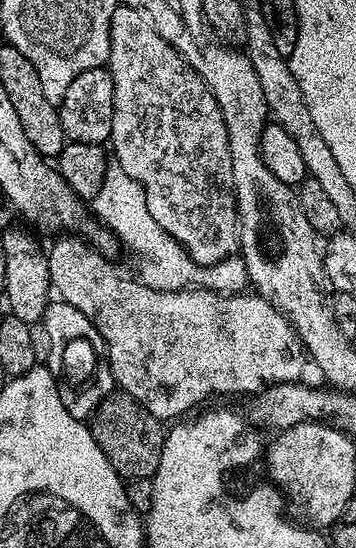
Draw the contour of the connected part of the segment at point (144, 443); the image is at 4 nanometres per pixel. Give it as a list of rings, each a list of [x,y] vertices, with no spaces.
[[[123,392],[106,395],[91,416],[90,429],[98,448],[102,448],[108,463],[114,467],[121,479],[151,478],[156,473],[164,447],[166,426],[141,402],[134,400],[134,396]]]

